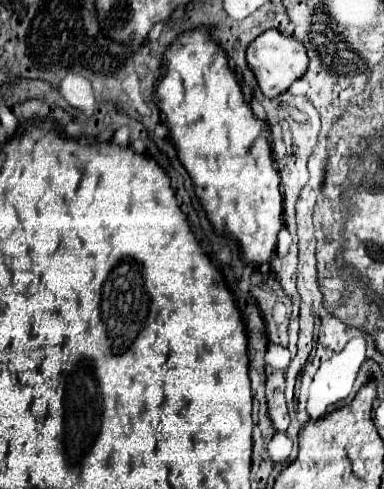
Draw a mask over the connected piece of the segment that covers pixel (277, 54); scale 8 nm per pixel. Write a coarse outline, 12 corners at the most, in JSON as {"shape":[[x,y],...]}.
{"shape":[[267,30],[247,48],[267,98],[283,94],[307,70],[305,46]]}

